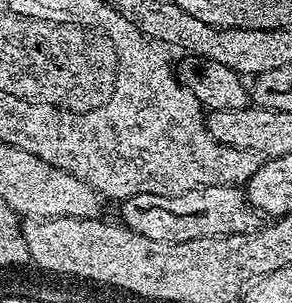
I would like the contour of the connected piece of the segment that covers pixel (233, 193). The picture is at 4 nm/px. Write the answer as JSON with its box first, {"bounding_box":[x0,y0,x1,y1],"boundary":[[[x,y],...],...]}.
{"bounding_box":[121,185,252,244],"boundary":[[[211,185],[170,193],[165,197],[153,193],[137,193],[123,198],[121,222],[144,238],[162,240],[166,244],[190,242],[210,236],[240,235],[251,230],[252,209],[243,192],[234,185]]]}

